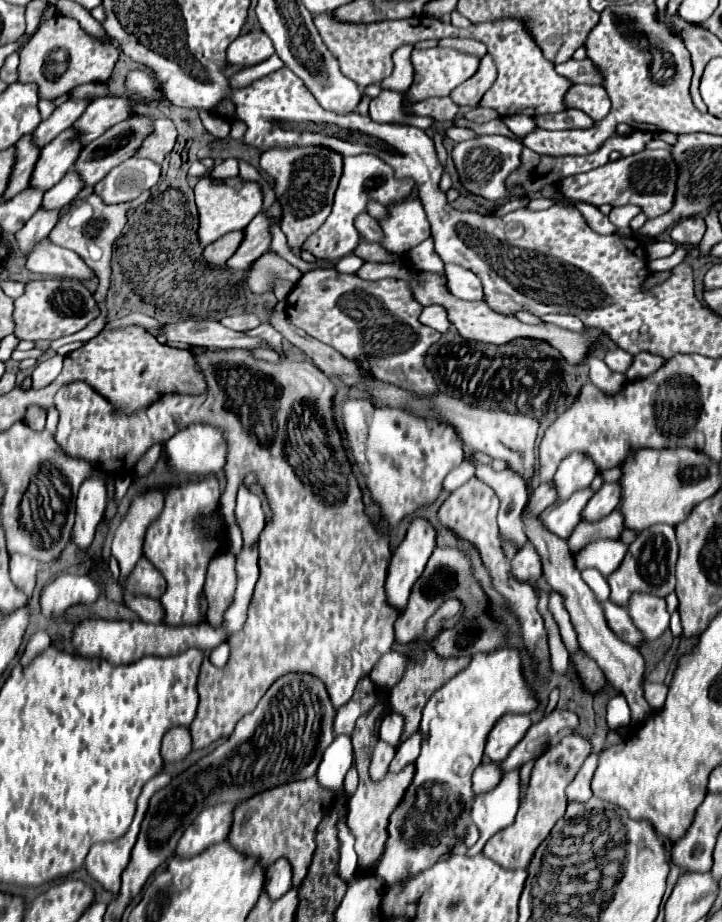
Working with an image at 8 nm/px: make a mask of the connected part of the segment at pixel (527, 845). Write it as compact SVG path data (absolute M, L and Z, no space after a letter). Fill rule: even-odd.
M580 734L564 736L556 746L550 746L548 752L542 754L534 764L534 770L530 774L530 782L520 802L514 824L496 832L486 842L482 854L486 854L488 858L492 858L494 862L498 862L502 868L508 868L508 870L528 868L530 864L528 860L538 848L538 844L542 844L542 840L550 834L554 824L562 818L562 812L566 812L566 792L564 790L570 784L570 780L574 780L578 768L590 756L590 752L592 752L590 740Z

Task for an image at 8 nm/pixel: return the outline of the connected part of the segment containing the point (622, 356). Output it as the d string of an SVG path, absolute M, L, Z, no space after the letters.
M616 348L616 350L612 350L612 352L608 352L608 354L606 354L604 362L606 362L614 372L624 374L624 372L630 368L630 364L632 364L632 354L622 352L622 350L618 350L618 348Z

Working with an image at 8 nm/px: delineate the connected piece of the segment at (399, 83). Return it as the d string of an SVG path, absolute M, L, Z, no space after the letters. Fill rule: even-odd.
M406 44L406 46L400 46L398 52L392 54L392 60L394 60L394 72L390 78L382 80L382 88L390 88L390 90L396 90L396 92L406 92L406 88L410 88L412 80L414 80L414 70L412 70L412 64L410 64L410 52L412 52L412 44Z

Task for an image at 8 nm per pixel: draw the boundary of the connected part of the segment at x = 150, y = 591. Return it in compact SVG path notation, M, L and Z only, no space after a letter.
M140 558L134 572L126 580L126 590L150 598L160 598L164 592L164 576L146 558Z

